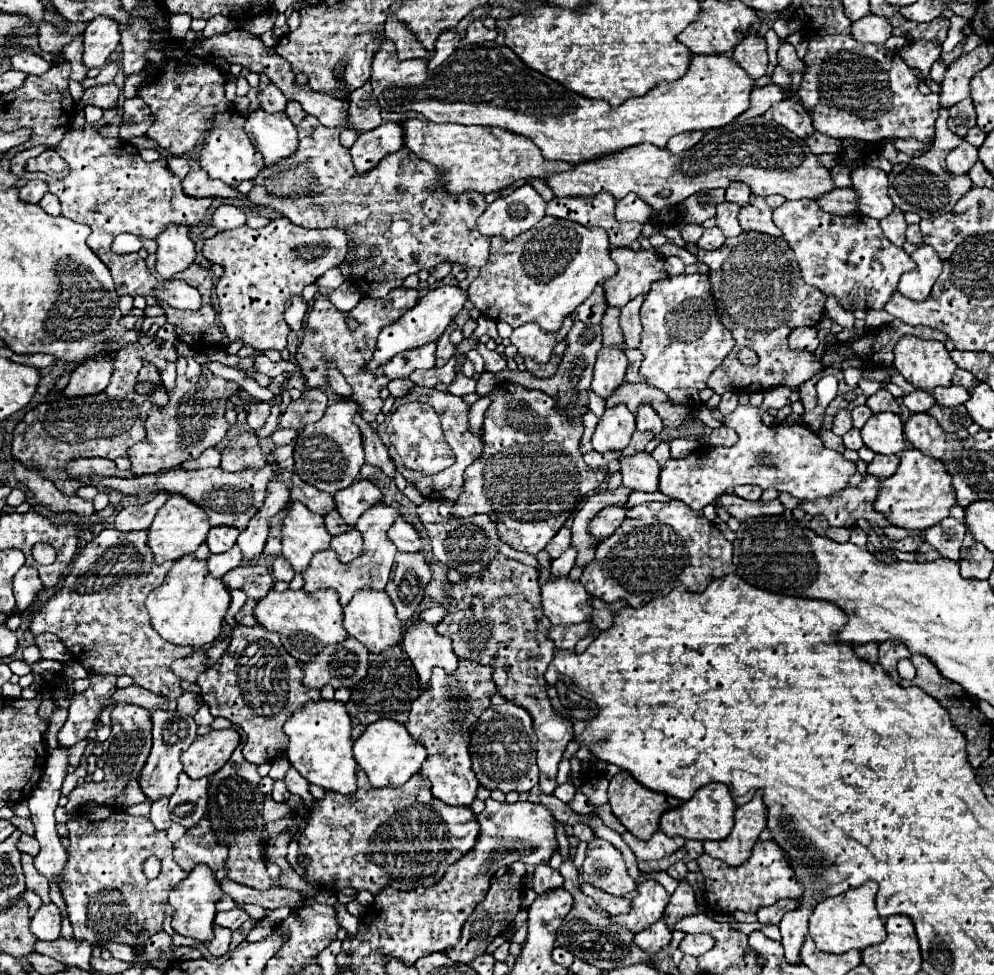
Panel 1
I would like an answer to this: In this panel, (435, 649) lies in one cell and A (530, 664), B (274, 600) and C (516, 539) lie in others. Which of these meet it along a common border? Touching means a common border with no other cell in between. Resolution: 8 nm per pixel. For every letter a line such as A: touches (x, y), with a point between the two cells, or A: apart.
A: touches (450, 641)
B: apart
C: apart

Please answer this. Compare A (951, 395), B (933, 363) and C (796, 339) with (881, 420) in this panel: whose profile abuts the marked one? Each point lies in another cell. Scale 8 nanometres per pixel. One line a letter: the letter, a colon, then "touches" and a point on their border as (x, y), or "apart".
A: apart
B: apart
C: apart

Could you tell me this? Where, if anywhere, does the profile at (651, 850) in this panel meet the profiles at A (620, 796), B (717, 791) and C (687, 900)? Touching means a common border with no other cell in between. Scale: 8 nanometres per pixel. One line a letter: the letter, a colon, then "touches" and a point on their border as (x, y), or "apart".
A: touches (639, 837)
B: touches (669, 836)
C: apart

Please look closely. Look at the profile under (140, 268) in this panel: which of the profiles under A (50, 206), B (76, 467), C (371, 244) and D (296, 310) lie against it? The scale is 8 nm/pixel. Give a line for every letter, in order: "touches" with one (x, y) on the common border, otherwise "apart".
A: touches (57, 199)
B: apart
C: touches (192, 195)
D: apart

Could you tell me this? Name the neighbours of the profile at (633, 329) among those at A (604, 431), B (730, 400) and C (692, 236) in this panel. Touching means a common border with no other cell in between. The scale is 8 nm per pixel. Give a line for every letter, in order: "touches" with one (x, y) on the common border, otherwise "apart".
A: apart
B: apart
C: apart

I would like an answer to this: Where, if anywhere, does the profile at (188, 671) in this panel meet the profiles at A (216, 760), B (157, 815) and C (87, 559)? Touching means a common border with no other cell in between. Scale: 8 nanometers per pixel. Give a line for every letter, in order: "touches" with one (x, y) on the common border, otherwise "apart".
A: apart
B: apart
C: touches (171, 668)

